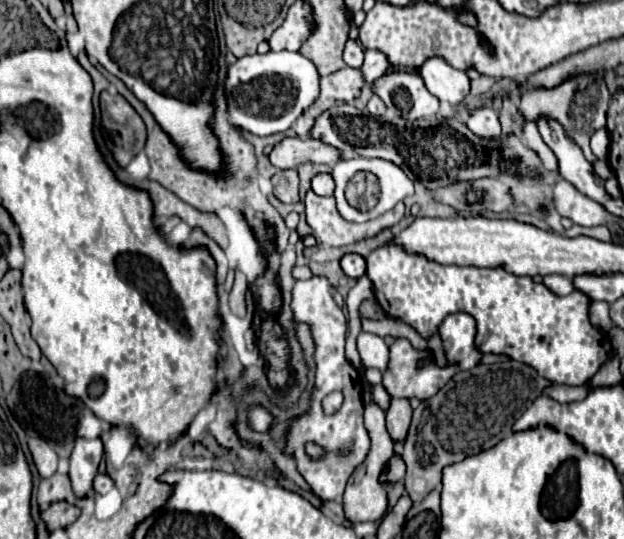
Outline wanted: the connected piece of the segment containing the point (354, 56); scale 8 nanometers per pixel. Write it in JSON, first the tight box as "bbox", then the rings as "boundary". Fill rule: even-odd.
{"bbox":[343,40,363,68],"boundary":[[[349,40],[347,46],[345,46],[345,52],[343,52],[343,58],[345,58],[345,62],[347,62],[349,66],[359,68],[359,66],[363,64],[363,48],[359,48],[357,42]]]}

